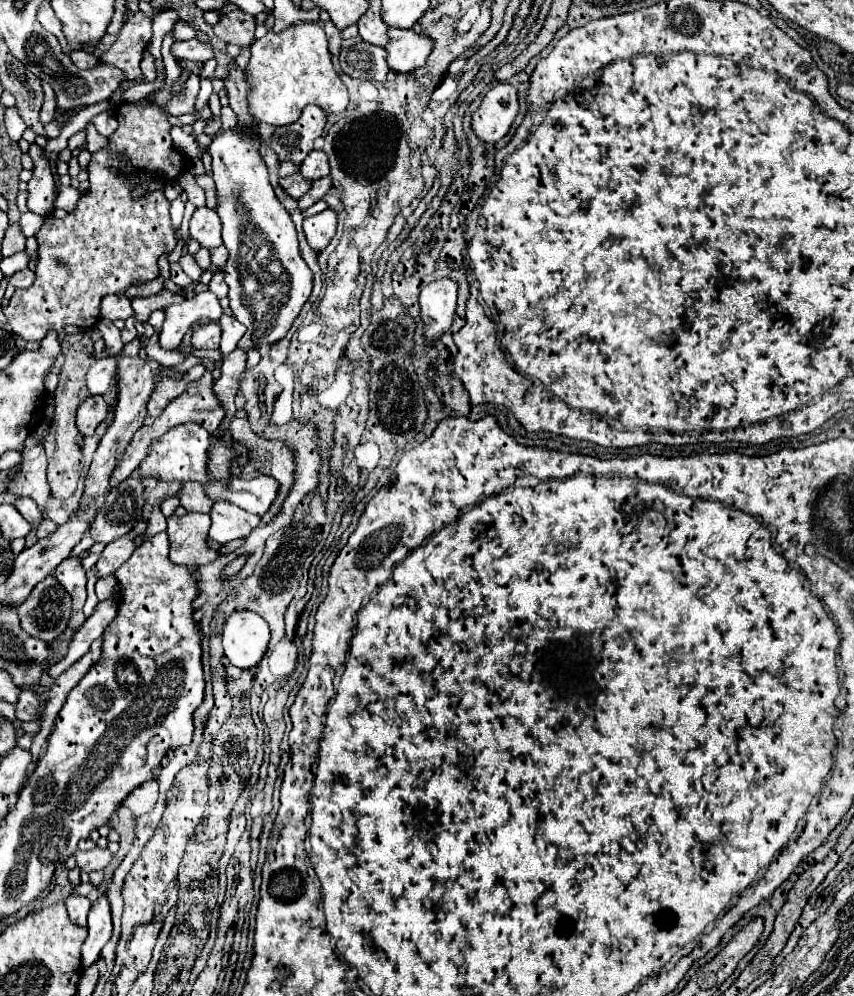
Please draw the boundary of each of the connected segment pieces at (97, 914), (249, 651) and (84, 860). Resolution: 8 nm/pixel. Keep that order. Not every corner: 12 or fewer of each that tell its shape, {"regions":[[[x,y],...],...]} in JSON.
{"regions":[[[106,894],[88,914],[88,938],[82,946],[84,968],[100,958],[112,936]],[[256,612],[226,620],[228,662],[252,670],[268,650],[270,628]],[[108,848],[76,852],[82,872],[104,870],[112,852]]]}

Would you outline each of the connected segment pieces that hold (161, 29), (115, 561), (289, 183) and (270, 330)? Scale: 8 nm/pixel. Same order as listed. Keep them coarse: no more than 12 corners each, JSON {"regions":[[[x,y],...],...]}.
{"regions":[[[170,9],[154,17],[148,50],[157,73],[165,71],[161,54],[163,38],[180,17]],[[136,530],[108,544],[96,562],[100,578],[114,574],[136,550]],[[300,172],[280,178],[282,186],[298,200],[310,190],[312,180]],[[238,130],[208,146],[242,352],[312,294],[296,226]]]}

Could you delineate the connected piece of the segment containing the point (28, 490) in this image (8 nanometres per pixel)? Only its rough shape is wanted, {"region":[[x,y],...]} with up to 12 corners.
{"region":[[24,444],[22,470],[8,492],[32,498],[44,512],[50,498],[44,446]]}

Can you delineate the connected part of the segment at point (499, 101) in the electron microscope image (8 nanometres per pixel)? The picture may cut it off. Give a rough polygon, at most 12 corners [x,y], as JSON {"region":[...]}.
{"region":[[500,82],[472,114],[480,140],[498,142],[518,110],[516,88]]}

